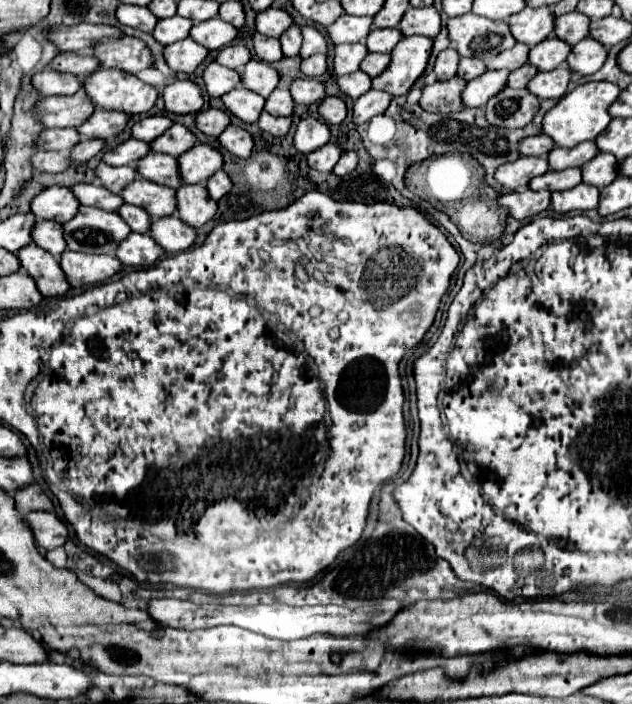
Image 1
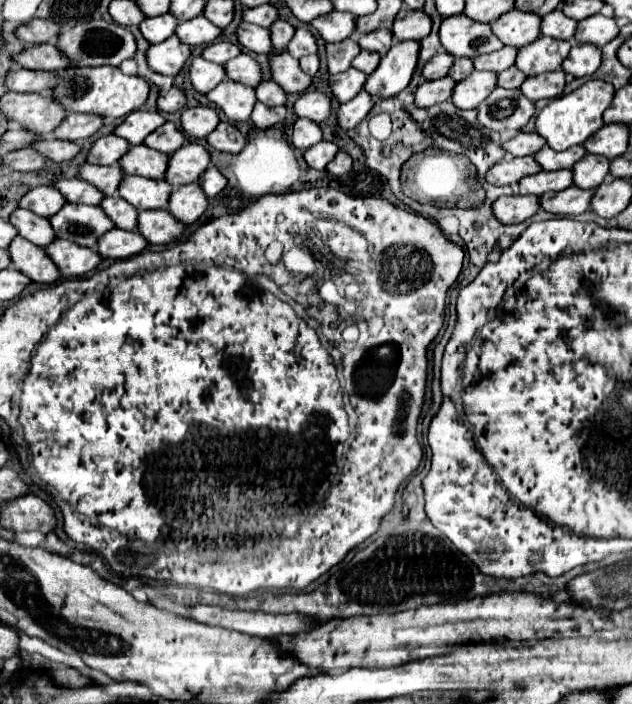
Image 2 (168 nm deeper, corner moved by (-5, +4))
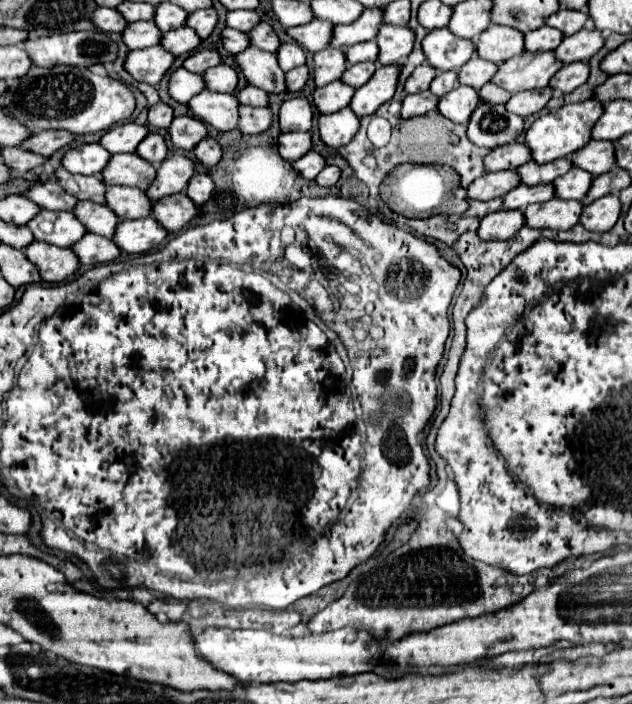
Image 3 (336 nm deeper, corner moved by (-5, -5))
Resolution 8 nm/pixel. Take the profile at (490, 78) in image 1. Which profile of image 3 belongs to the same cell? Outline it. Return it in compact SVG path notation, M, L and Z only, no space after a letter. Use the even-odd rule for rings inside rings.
M458 86L452 92L448 92L446 96L440 98L440 106L438 110L450 118L452 122L468 122L472 116L472 110L480 104L480 96L478 90L468 88L468 86Z

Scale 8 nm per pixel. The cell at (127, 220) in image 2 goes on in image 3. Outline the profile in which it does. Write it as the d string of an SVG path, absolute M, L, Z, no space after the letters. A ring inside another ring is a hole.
M78 202L74 214L88 228L88 232L100 234L100 236L106 236L106 238L112 238L118 224L120 224L118 216L108 206L102 206L102 204Z

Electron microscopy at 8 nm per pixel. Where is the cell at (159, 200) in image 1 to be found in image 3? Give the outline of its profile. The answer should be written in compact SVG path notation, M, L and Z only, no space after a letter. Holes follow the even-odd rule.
M110 186L106 192L106 204L120 218L146 218L152 214L152 200L144 196L138 188L128 186Z

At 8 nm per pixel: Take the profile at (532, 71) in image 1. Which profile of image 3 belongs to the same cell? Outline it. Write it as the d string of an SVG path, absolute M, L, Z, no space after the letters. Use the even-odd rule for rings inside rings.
M488 82L484 88L480 88L480 98L490 104L506 102L510 96L512 96L510 92L504 92L504 88L500 88L498 84L492 84L492 82Z

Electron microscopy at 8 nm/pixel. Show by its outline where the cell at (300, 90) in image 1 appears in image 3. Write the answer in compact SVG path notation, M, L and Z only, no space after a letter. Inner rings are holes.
M256 46L246 48L244 52L236 54L236 64L240 66L240 70L244 72L246 80L252 86L258 86L270 94L286 94L286 74L280 68L280 64L276 64L276 54L272 52L264 52Z

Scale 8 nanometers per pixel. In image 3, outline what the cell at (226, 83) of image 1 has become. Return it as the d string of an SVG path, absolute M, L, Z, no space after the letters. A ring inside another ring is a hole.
M178 68L170 78L170 96L176 102L188 104L188 100L192 100L192 96L200 94L202 90L204 90L204 78L200 74L188 72L186 68Z

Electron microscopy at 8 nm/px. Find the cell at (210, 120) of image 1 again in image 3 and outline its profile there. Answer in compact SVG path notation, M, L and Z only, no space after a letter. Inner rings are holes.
M178 116L172 120L168 132L176 148L192 150L192 146L196 146L208 136L208 126L202 120L196 120L194 116Z

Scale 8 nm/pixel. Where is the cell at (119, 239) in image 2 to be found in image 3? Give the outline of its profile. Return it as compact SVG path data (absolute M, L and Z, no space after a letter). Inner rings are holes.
M96 234L84 236L78 244L72 246L72 250L78 254L80 262L86 266L114 262L122 254L120 248L112 240L108 240L104 236L96 236Z

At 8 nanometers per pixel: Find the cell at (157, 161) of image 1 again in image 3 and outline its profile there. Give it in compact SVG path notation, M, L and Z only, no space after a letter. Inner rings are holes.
M120 154L110 158L108 166L102 170L102 178L106 186L124 184L148 190L148 184L152 184L152 180L156 178L156 166L148 164L136 154Z

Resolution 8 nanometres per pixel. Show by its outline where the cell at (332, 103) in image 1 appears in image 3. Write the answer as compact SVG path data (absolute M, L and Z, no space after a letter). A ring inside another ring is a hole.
M290 98L280 108L282 132L308 132L312 128L312 106L306 98Z

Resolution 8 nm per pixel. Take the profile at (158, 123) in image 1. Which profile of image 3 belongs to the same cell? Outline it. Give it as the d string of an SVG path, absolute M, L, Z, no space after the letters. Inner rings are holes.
M126 122L120 124L112 130L108 130L100 144L110 152L110 154L120 154L120 152L136 152L136 146L140 144L140 140L144 140L144 136L148 136L148 128L146 126L138 126L136 122Z

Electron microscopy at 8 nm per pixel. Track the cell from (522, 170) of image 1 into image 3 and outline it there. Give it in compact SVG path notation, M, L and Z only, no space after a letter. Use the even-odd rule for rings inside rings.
M502 170L502 172L488 172L476 178L468 186L468 198L472 200L492 200L498 196L506 196L512 188L520 186L520 174L516 170Z

